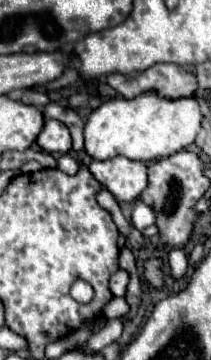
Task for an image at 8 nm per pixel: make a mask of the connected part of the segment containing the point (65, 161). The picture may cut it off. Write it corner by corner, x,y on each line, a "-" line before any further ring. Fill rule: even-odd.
62,155
62,157
58,159
58,169
60,169
62,173
66,173
66,175
76,175
76,173
78,173
78,163
76,163
70,155

